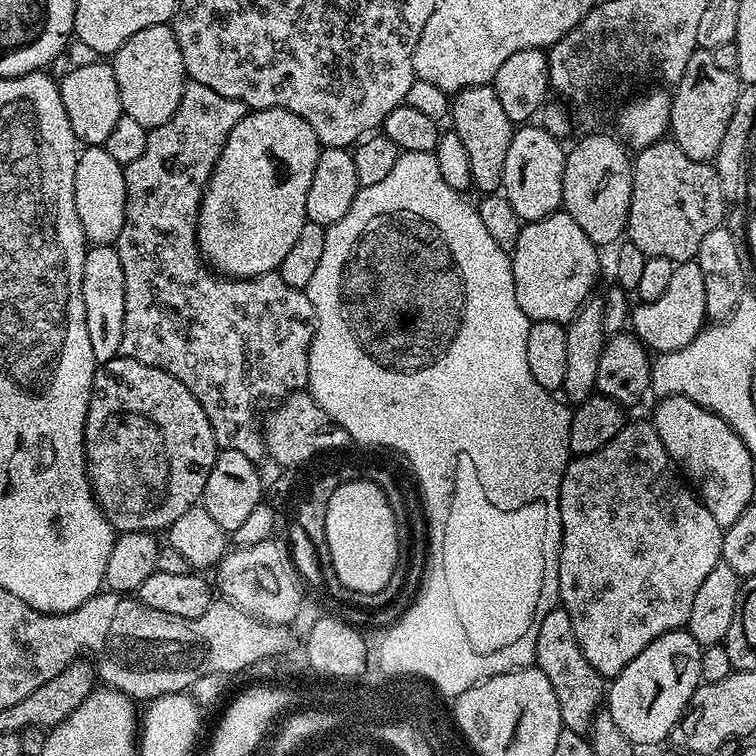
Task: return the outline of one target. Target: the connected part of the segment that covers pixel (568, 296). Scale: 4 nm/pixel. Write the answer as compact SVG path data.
M563 210L550 214L541 220L527 221L518 234L518 242L510 249L512 273L514 274L514 294L518 294L518 306L529 321L545 320L567 325L580 312L580 307L593 295L596 279L600 276L600 256L598 245L586 238L582 226L570 218Z

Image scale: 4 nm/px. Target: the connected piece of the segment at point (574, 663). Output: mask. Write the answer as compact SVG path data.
M562 606L552 608L550 614L546 614L546 618L542 618L542 626L538 626L534 664L535 667L542 670L542 674L546 674L546 678L554 690L554 698L558 698L558 710L564 727L581 734L587 733L588 729L592 727L592 719L597 712L601 711L602 705L605 703L606 680L605 677L598 674L598 670L594 670L594 666L590 666L590 662L586 662L586 654L582 654L582 650L578 646L578 638L574 638L574 626L570 626L570 614L566 614L566 610Z

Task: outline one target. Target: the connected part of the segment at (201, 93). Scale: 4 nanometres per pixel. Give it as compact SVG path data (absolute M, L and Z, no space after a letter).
M189 79L182 90L182 102L178 102L178 110L162 126L148 129L146 138L146 151L138 162L130 162L124 165L124 181L126 182L126 214L124 215L124 225L120 231L120 237L116 239L114 245L118 258L122 262L122 274L126 282L126 318L122 326L122 346L120 355L126 358L134 358L134 362L142 362L146 366L154 366L158 370L166 370L206 410L206 418L210 418L210 426L214 430L216 447L220 450L238 450L238 454L246 454L246 458L257 462L263 461L266 456L264 447L264 437L262 435L262 424L256 421L256 412L252 407L260 404L263 400L279 402L292 392L299 392L308 387L308 363L310 362L310 346L312 345L312 334L316 326L316 315L314 306L310 302L307 291L286 286L282 282L279 271L267 272L261 276L256 276L252 280L233 280L226 276L217 274L200 255L200 247L196 241L196 223L200 213L200 200L204 196L204 187L208 185L210 174L222 154L222 146L226 146L226 138L230 138L230 130L238 126L242 117L247 116L250 109L242 102L234 98L222 98L222 94L217 94L215 90L210 90L210 86L202 86L202 82Z

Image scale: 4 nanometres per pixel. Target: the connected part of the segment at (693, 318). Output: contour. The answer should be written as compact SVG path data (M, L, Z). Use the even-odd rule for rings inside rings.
M680 262L662 298L654 298L654 302L649 304L640 302L635 305L630 328L644 347L653 353L682 350L682 346L686 346L686 342L693 340L705 327L707 314L706 281L702 279L702 270L695 262Z

